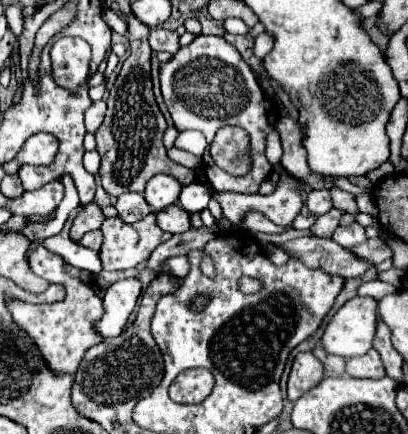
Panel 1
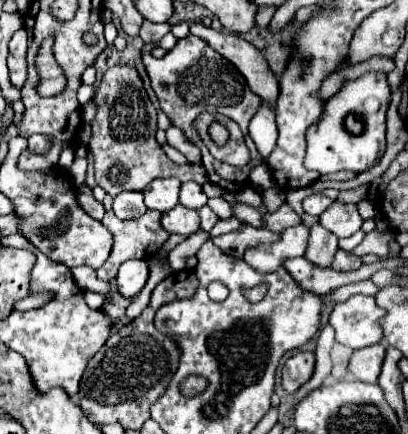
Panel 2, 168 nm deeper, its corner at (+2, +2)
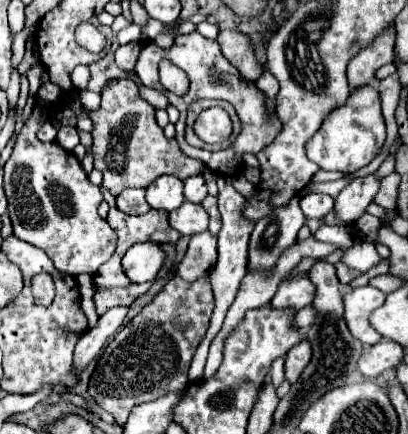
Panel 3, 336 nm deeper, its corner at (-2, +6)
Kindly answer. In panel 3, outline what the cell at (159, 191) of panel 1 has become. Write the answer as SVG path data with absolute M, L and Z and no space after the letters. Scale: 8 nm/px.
M160 176L146 188L146 202L154 210L172 212L184 202L182 180L176 176Z

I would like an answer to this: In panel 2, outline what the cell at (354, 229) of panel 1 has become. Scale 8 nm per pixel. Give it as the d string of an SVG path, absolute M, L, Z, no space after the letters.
M334 202L326 210L326 214L320 216L320 222L338 238L348 238L362 226L362 218L356 210L356 204L338 204L338 202Z

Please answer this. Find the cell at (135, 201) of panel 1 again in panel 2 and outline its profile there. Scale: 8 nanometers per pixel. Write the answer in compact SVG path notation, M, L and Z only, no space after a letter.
M122 192L114 198L114 214L120 220L132 220L146 212L146 204L142 192Z

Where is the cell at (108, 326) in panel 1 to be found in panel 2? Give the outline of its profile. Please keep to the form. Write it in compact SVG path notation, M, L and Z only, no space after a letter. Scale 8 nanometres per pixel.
M126 260L116 276L118 294L124 298L134 298L148 280L148 266L144 260Z

